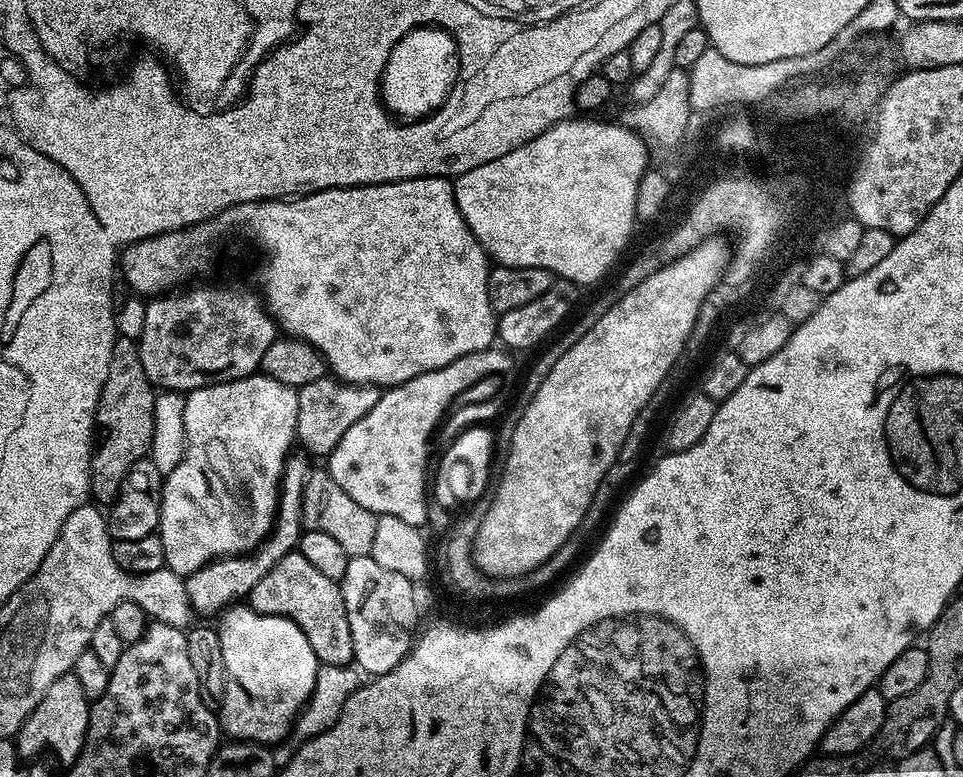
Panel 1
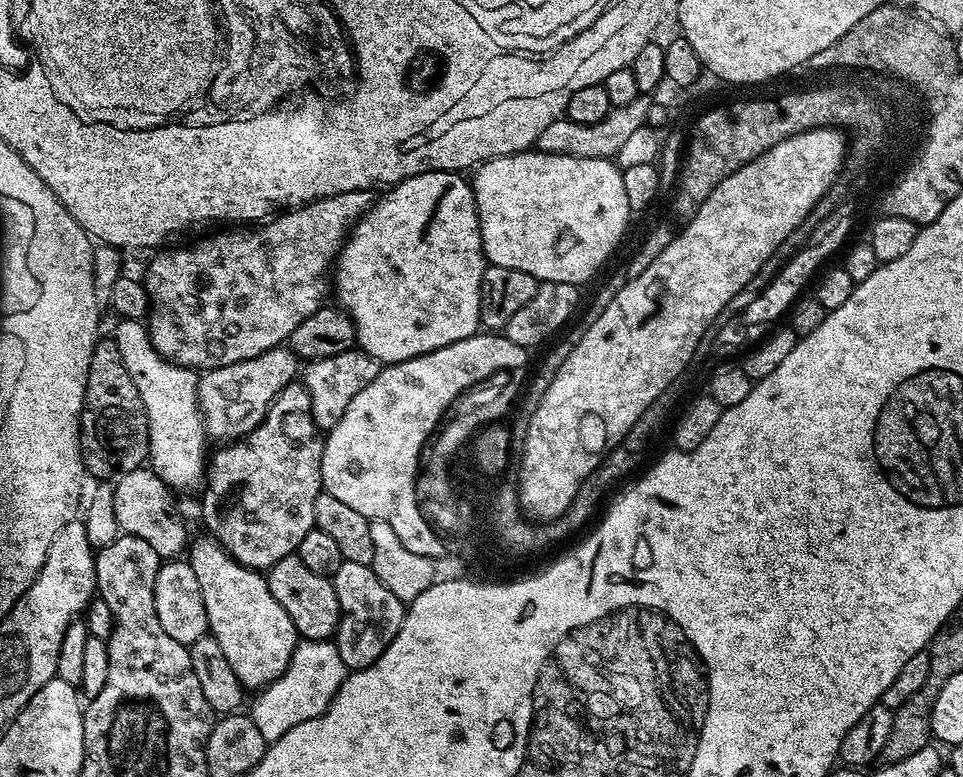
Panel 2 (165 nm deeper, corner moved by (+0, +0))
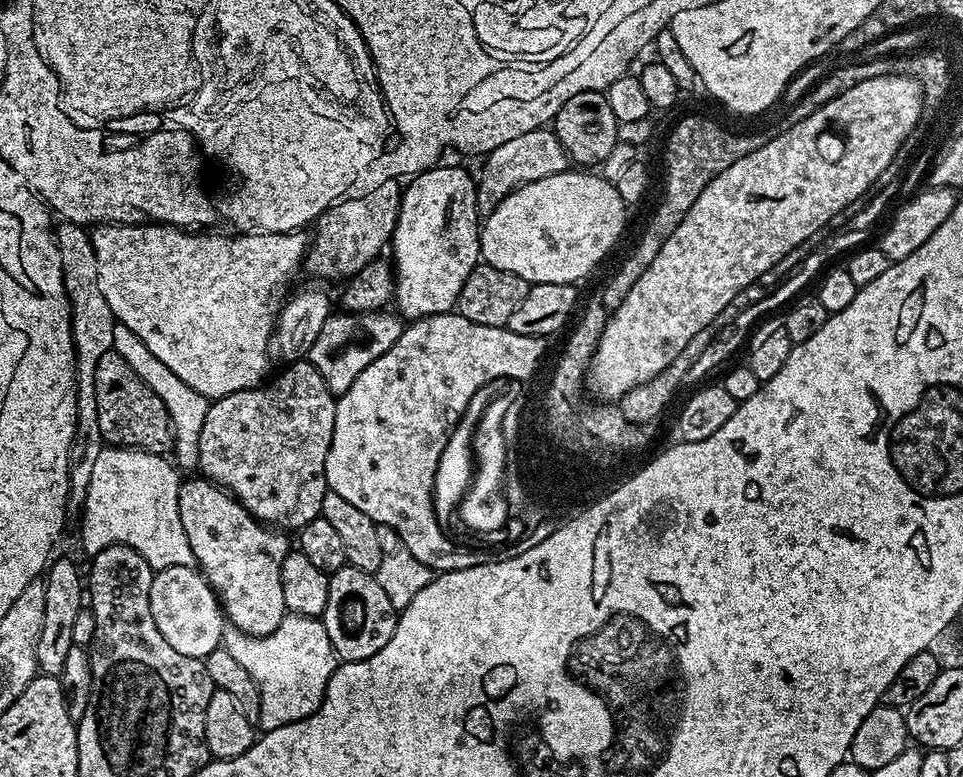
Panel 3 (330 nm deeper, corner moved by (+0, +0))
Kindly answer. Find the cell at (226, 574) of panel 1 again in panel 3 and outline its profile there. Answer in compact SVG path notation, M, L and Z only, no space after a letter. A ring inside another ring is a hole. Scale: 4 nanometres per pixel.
M308 359L289 363L285 368L288 369L277 380L269 379L255 388L238 390L209 403L202 438L198 438L198 468L213 484L235 496L261 524L277 530L299 530L320 515L322 498L330 491L326 482L326 454L330 454L330 442L334 438L337 397Z

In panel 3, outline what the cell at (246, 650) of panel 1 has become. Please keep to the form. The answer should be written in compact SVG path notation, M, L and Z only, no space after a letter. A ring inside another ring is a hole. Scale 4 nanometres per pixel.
M207 478L185 479L180 485L178 506L182 514L182 530L190 538L199 571L216 593L227 623L251 636L274 634L283 622L286 609L282 602L282 562L287 558L290 545L283 531L254 519L235 496L229 496L218 484Z

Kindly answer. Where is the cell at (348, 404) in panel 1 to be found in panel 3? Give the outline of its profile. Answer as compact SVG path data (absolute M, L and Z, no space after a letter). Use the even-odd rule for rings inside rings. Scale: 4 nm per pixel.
M381 310L376 312L337 311L326 318L324 325L318 327L318 338L314 338L314 346L310 346L306 359L313 364L326 378L326 386L332 395L340 397L350 386L354 386L354 378L374 362L374 358L382 358L394 342L404 333L405 321L395 311Z

